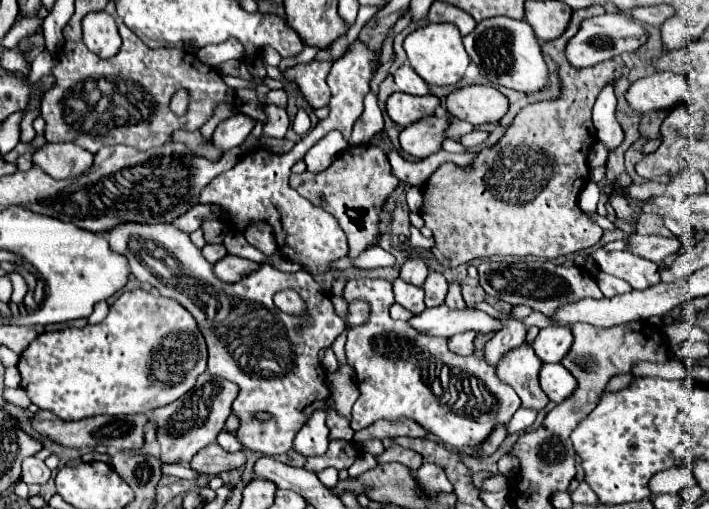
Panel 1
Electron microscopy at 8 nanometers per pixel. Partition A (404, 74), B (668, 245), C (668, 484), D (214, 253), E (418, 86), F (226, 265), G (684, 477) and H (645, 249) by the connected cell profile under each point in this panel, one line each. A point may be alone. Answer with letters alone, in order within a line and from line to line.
A E
B H
C G
D
F

